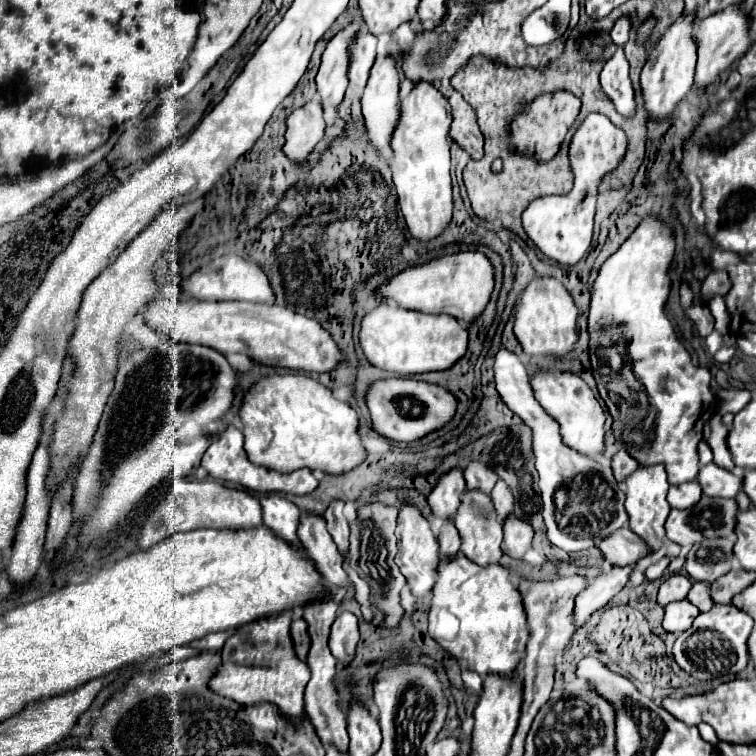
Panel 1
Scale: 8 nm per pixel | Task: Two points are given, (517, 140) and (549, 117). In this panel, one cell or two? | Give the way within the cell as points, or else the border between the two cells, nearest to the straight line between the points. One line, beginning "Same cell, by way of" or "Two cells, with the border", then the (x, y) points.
Same cell, by way of (532, 139)

